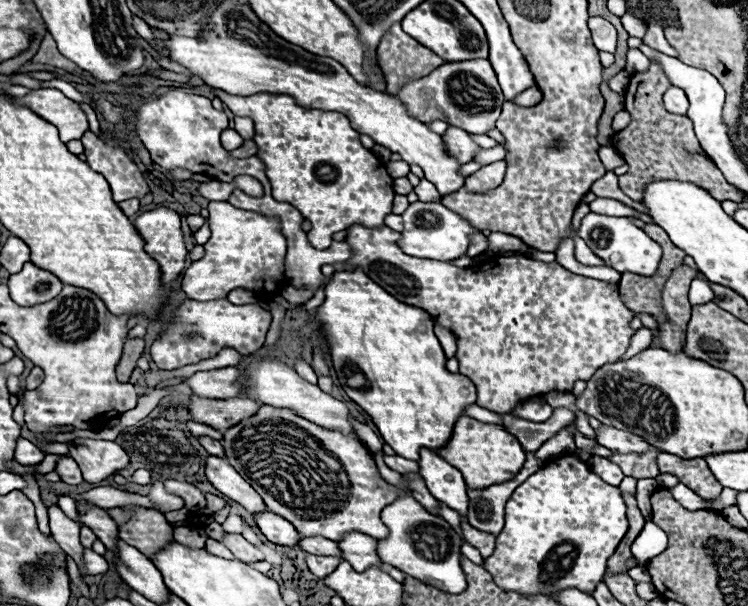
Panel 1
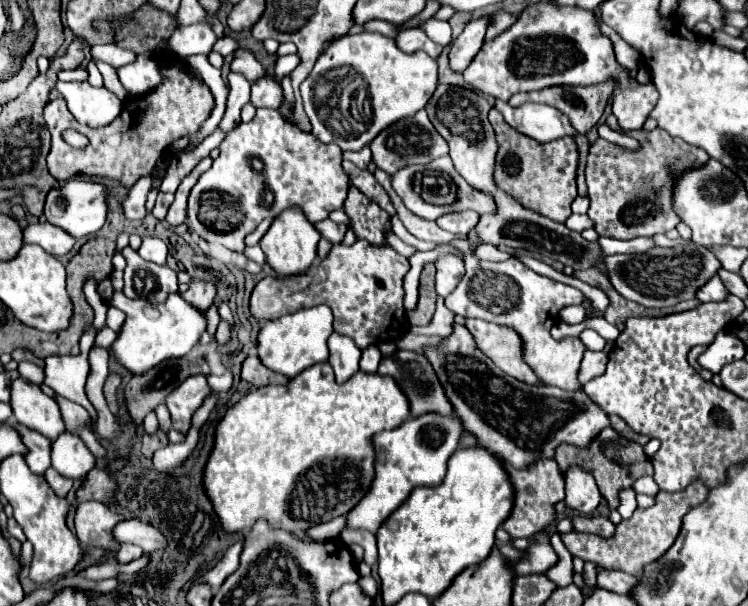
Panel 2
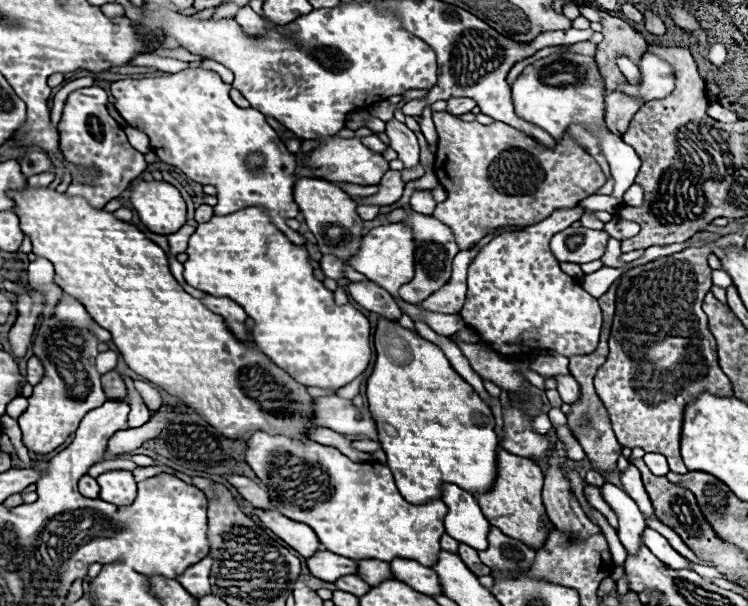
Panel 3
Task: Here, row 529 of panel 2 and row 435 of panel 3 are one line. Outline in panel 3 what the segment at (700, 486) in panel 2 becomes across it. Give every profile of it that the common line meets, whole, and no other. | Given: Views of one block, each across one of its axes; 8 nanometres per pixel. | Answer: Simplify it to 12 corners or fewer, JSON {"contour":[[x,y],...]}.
{"contour":[[710,246],[620,276],[594,376],[618,442],[678,450],[732,396],[702,312]]}

